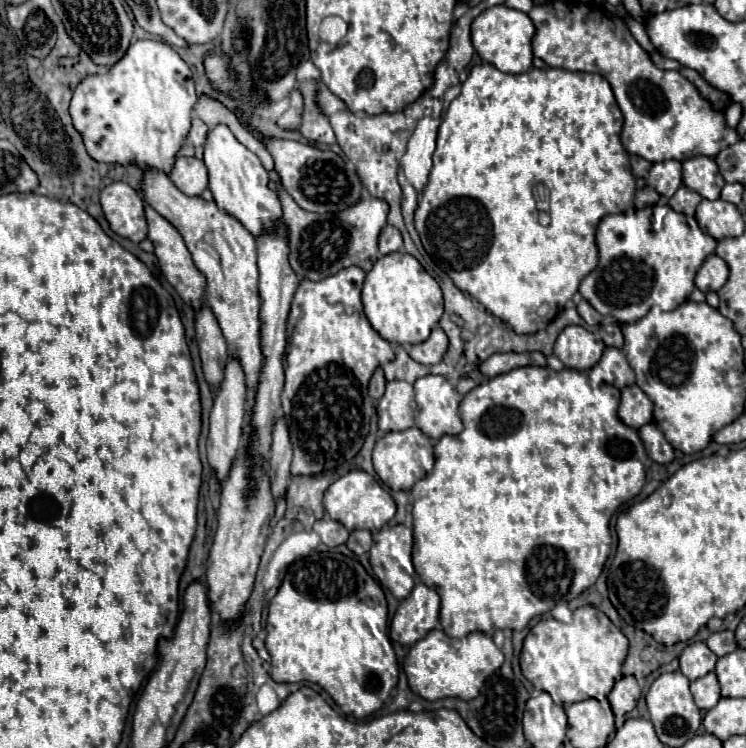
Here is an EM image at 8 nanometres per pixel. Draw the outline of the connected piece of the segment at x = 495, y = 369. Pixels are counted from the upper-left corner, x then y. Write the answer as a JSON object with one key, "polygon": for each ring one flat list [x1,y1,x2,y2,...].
{"polygon":[[508,352,508,354,492,354,486,362,480,364,480,372,488,378,494,378,498,374,510,372,512,368,520,368,520,366,528,366,530,364,530,356,528,352,524,354,516,354,516,352]]}

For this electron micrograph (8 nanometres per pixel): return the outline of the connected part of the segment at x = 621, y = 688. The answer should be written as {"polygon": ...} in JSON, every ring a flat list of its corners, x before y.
{"polygon":[[622,676,620,680,616,680,612,692,608,694,608,700,610,700,618,726,626,720,626,714,636,708,640,696,642,696,642,690,634,676]]}

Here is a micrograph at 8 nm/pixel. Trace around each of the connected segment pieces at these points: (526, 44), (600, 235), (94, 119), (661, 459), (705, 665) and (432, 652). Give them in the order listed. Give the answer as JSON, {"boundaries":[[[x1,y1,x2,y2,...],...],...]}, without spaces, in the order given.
{"boundaries":[[[492,6,472,22,472,46,478,56,484,62,496,66,500,72,508,74,522,74,532,68,532,36,534,24,528,14,510,10,506,6]],[[646,206,646,208,636,210,636,212,632,212,632,214,610,214,610,216,604,216,604,218,600,220,598,228,596,228,596,244,598,244,598,252,600,252,598,266,596,266,596,270,592,270,592,272,582,280,578,292,580,292,580,296,582,296,592,308,596,308,602,316,610,314,610,316,614,316,620,324,634,324,634,322,638,322,640,318,644,318,654,304,658,304,662,310,676,310,680,304,684,304,684,302,690,298,690,292,694,290,694,278,696,278,700,266,704,264,704,260,706,260,708,256,712,256,712,254,716,252,716,244,718,244,718,242,716,242,712,236,704,234,704,232,696,226,694,220,688,222,688,218,686,218,684,214,674,212,670,206]],[[138,40,106,74,90,74,76,86,70,118,92,160,142,166,170,176,178,152,188,140,196,100,186,62,164,42]],[[646,424,638,432,640,432,640,438,644,442,646,454,654,462,658,462,658,464,670,464,674,460,674,450,672,450,672,446,668,444,668,440,664,438,662,430,656,424]],[[692,642,684,648,680,656,680,672,688,680,696,680,706,676,714,670,718,656,704,644,704,642]],[[430,630,410,648,404,660,404,672,408,676,410,690,424,700,440,700,448,696,472,700,480,694,486,678,492,676,502,662,504,654,484,632,472,632,466,638,450,638,444,634,444,630]]]}

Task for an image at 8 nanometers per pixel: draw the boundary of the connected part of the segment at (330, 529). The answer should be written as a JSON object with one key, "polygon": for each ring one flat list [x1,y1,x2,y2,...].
{"polygon":[[322,518,320,522,316,522,314,526,314,532,322,538,322,542,326,546,340,546,348,540,350,532,336,520,330,520,330,518]]}

